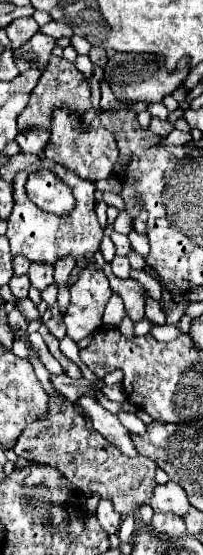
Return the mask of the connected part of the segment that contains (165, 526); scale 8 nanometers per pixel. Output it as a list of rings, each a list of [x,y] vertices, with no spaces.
[[[155,513],[151,519],[151,527],[161,535],[183,535],[185,533],[185,521],[177,515],[159,515]]]

